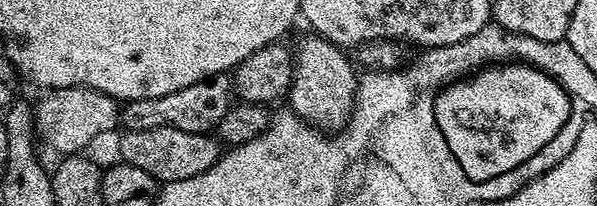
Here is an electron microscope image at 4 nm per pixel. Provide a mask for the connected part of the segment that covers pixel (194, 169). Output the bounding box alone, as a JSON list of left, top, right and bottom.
[118,129,220,184]

